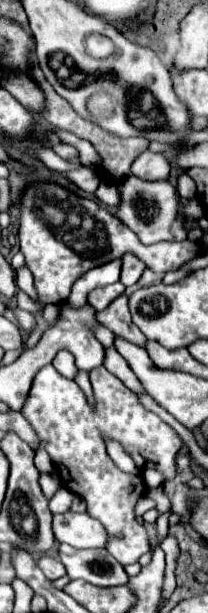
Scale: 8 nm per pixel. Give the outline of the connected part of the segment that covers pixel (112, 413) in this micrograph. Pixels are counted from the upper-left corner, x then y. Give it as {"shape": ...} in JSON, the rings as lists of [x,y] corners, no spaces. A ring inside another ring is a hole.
{"shape":[[[51,364],[41,368],[33,380],[21,414],[31,422],[39,438],[47,440],[47,452],[57,466],[61,486],[85,500],[87,512],[107,530],[106,550],[125,566],[151,552],[147,530],[135,520],[135,504],[145,494],[147,486],[141,476],[125,474],[113,464],[107,454],[105,441],[119,440],[139,470],[155,468],[165,474],[165,480],[175,476],[175,454],[183,442],[169,424],[165,424],[157,414],[145,410],[135,394],[133,398],[128,398],[125,385],[104,366],[93,368],[89,372],[89,379],[97,401],[93,407],[87,404],[75,380],[63,378]],[[100,379],[100,383],[94,383]],[[108,390],[113,394],[113,400]]]}

